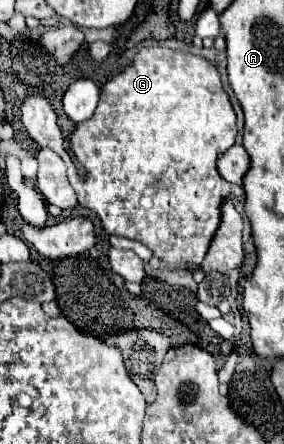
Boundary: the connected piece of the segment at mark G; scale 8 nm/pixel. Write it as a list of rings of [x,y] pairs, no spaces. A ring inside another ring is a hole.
[[[144,47],[134,57],[130,67],[126,67],[120,75],[116,75],[114,79],[110,79],[102,87],[100,103],[98,103],[98,109],[96,109],[94,117],[80,123],[80,125],[76,125],[76,131],[70,139],[72,153],[76,155],[76,161],[86,169],[86,175],[84,175],[82,181],[72,181],[72,187],[78,195],[78,205],[82,205],[82,207],[90,209],[92,213],[96,213],[96,217],[100,219],[100,225],[106,233],[136,239],[136,241],[148,245],[154,251],[154,255],[158,259],[166,261],[166,263],[172,263],[172,265],[180,265],[180,263],[200,265],[206,251],[208,251],[208,245],[210,245],[210,241],[212,241],[212,237],[218,229],[222,201],[226,197],[244,197],[244,189],[240,185],[232,185],[232,183],[220,179],[220,175],[216,171],[218,155],[228,151],[234,145],[234,139],[236,139],[236,113],[232,109],[228,93],[222,87],[216,63],[212,63],[204,57],[198,57],[198,55],[188,55],[184,51],[174,51],[174,49],[166,49],[166,47]]]

